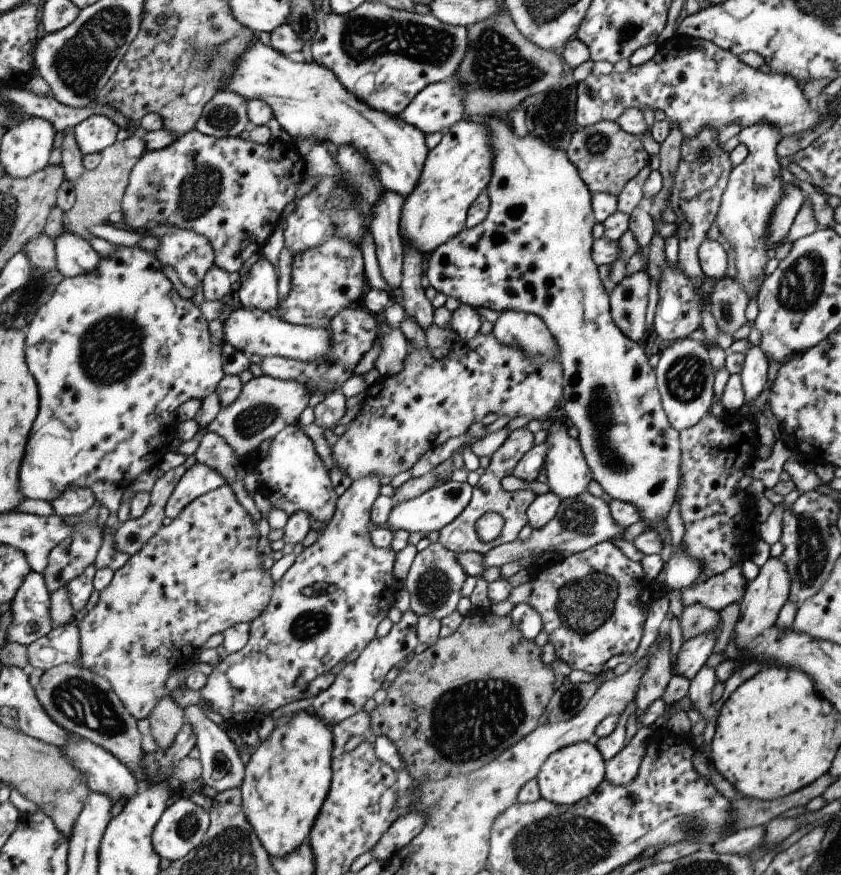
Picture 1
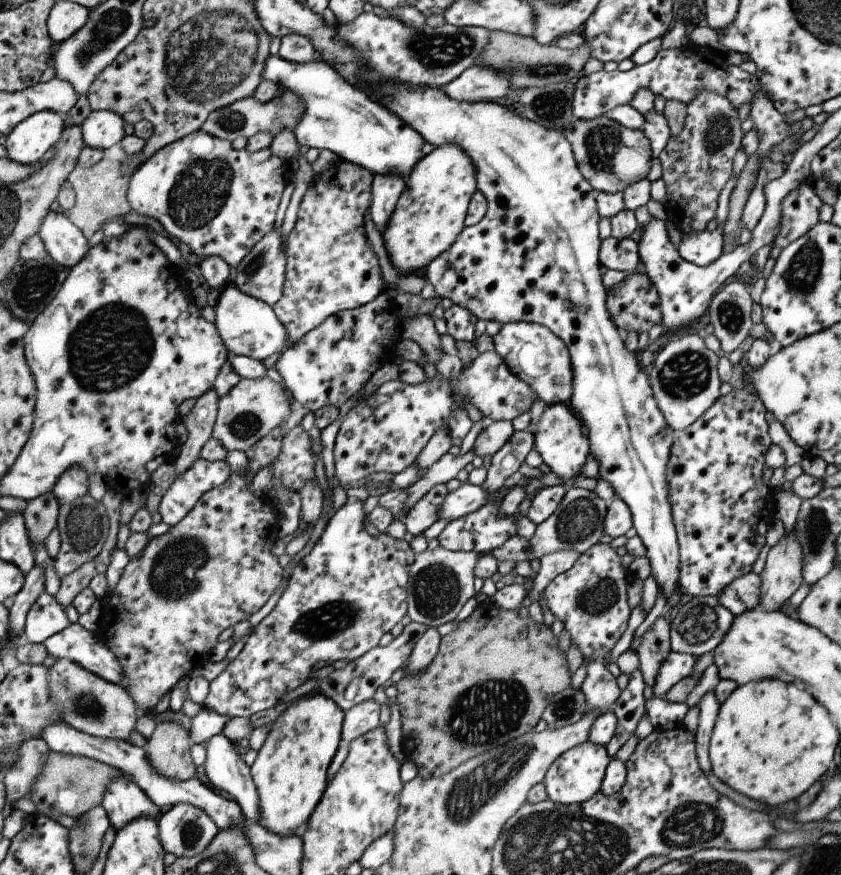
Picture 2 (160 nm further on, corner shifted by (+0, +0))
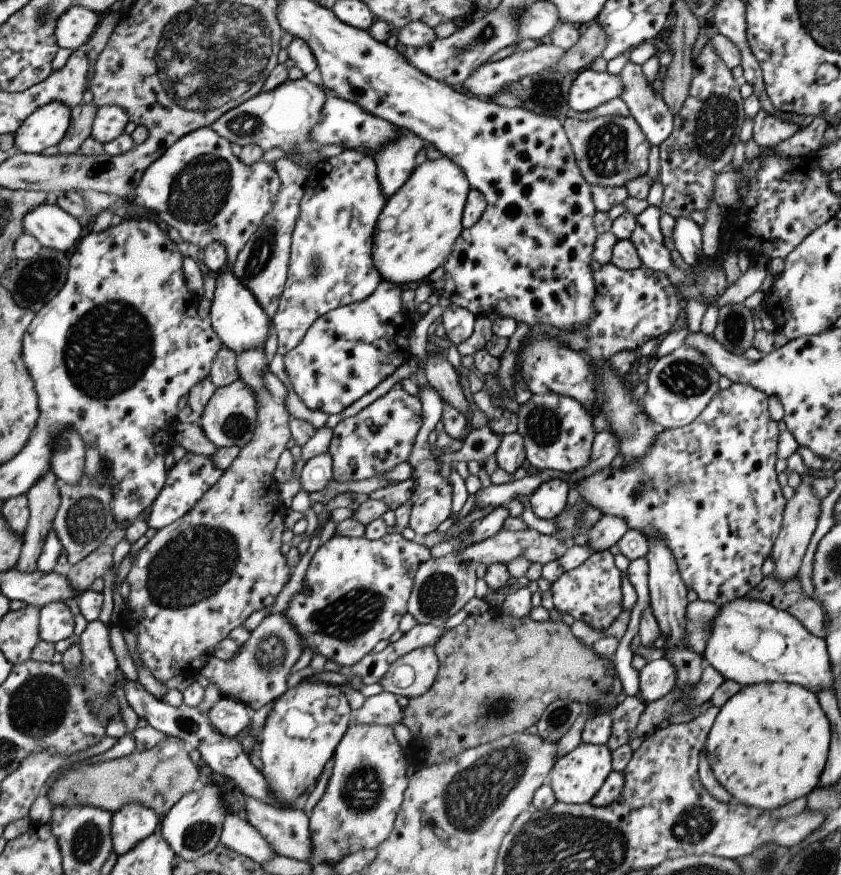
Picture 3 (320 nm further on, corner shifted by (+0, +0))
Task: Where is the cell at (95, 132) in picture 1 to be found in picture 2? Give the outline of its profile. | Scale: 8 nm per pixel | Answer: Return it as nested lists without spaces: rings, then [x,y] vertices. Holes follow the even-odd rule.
[[[91,111],[80,124],[82,141],[88,147],[104,151],[124,137],[125,122],[113,111]]]

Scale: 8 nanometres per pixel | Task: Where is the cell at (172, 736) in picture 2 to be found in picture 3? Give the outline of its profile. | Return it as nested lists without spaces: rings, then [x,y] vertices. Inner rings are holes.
[[[166,736],[149,750],[82,766],[65,768],[56,783],[45,792],[53,805],[91,805],[114,813],[129,803],[144,805],[161,820],[184,794],[196,788],[197,766],[187,756],[188,747],[177,737]]]

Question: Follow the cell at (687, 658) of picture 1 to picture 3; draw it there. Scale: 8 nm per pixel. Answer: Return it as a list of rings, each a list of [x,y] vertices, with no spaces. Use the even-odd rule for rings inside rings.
[[[663,657],[647,661],[635,678],[635,696],[643,703],[655,702],[674,688],[675,669]]]

